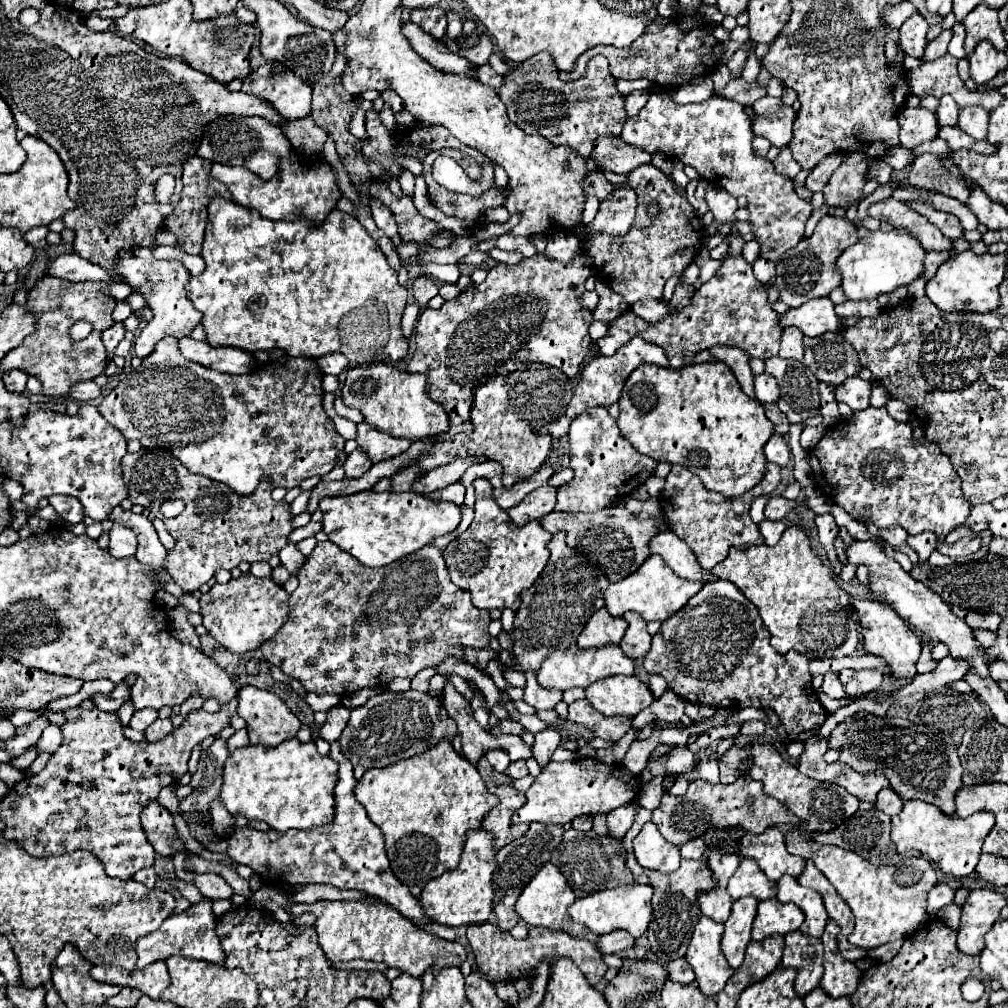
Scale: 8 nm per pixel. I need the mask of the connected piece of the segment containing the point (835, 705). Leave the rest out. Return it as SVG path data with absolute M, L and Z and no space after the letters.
M820 693L820 703L822 703L822 707L824 707L828 713L834 713L836 709L840 709L840 707L844 707L844 705L848 705L848 703L852 703L852 701L850 701L850 699L846 699L846 701L836 701L836 699L830 699L828 695Z

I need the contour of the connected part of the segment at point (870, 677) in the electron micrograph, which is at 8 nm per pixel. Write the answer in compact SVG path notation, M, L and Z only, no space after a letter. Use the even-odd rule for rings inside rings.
M862 669L862 671L854 671L852 679L846 683L846 693L848 697L856 699L856 697L862 697L862 695L868 695L868 693L874 693L880 689L880 683L882 683L882 673L876 671L876 669Z

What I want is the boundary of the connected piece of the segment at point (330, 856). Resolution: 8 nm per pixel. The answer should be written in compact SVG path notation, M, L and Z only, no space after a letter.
M334 741L330 747L330 757L340 765L338 771L338 785L336 785L336 819L328 825L296 831L290 829L286 833L270 829L268 833L256 831L252 827L236 827L228 835L228 855L238 865L254 867L258 873L258 865L266 865L268 873L276 873L282 883L286 885L312 885L312 883L326 883L334 885L336 889L358 889L364 891L400 911L408 919L428 921L424 911L420 909L420 901L412 897L410 889L402 885L388 863L384 851L384 837L382 831L370 821L366 809L354 797L354 773L350 759L340 751L340 743Z

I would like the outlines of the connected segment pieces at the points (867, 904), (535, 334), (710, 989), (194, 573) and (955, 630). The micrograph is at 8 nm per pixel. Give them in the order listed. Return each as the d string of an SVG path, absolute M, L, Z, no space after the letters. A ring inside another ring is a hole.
M796 829L792 831L790 837L786 837L786 847L788 853L814 861L814 865L834 885L838 895L848 903L856 919L854 933L850 935L852 945L862 949L874 949L884 943L910 937L916 929L920 929L920 925L924 925L926 897L928 891L938 883L936 869L928 859L924 857L908 859L902 867L894 867L894 865L880 867L880 865L872 865L870 861L858 857L852 851L800 839Z
M630 185L616 187L602 203L592 223L582 225L582 247L570 263L552 261L546 255L522 259L518 265L498 263L480 285L470 285L456 299L446 301L438 311L426 307L418 317L414 337L416 349L408 373L426 375L426 393L440 403L450 417L446 439L456 433L470 433L470 409L474 389L492 377L508 375L526 363L544 363L576 377L590 349L588 327L592 311L580 303L584 283L594 275L592 257L586 253L588 233L626 235L636 213L636 193Z
M702 917L702 921L694 929L694 935L686 951L686 961L690 963L696 975L696 983L700 991L708 997L718 995L734 973L720 949L722 933L724 925L708 921L708 917Z
M140 449L138 453L126 453L122 459L122 471L124 471L124 481L128 487L128 499L134 505L142 505L150 509L154 515L160 515L160 505L168 499L182 499L186 503L186 509L182 511L180 517L176 519L162 519L168 533L174 537L176 545L172 551L166 553L164 559L164 569L172 575L172 579L186 591L194 593L200 589L204 583L212 579L212 575L218 569L232 571L238 567L238 563L258 563L258 561L268 561L272 555L278 555L280 549L288 543L288 535L292 533L292 517L290 517L290 507L286 503L278 503L270 497L272 487L268 485L258 485L258 489L250 495L238 495L234 493L228 485L212 481L202 475L190 473L172 453L164 449Z
M854 541L846 555L848 555L850 563L854 563L854 565L864 563L870 567L870 591L874 593L874 597L878 601L888 603L904 621L908 621L908 625L916 633L920 633L928 639L938 639L938 641L946 643L950 647L952 657L966 659L972 665L972 669L976 669L980 673L980 677L988 677L988 661L986 661L978 641L974 641L972 629L960 617L956 617L952 613L950 605L940 601L940 597L936 597L936 593L932 593L932 589L928 589L920 581L912 579L910 573L906 573L900 567L900 563L896 563L894 559L888 559L876 541Z

